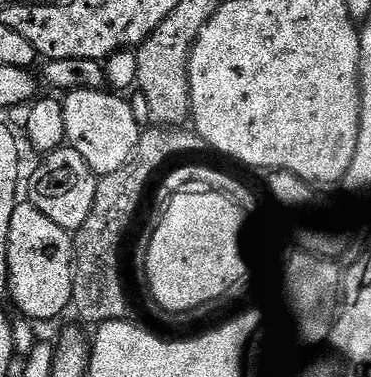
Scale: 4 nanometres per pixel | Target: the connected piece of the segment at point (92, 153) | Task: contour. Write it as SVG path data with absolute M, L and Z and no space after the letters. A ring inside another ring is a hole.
M109 89L70 91L62 102L63 120L66 126L64 142L87 161L94 175L110 175L128 163L137 153L137 142L143 127L135 121L133 104L128 98L120 99Z

